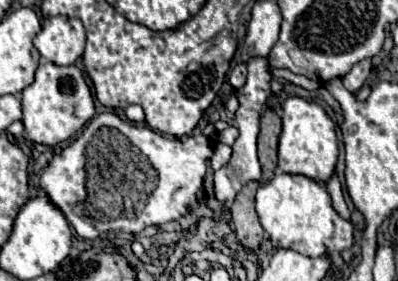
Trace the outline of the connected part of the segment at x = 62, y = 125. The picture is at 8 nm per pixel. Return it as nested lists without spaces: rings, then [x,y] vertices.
[[[41,63],[33,85],[23,89],[21,93],[21,105],[23,105],[23,125],[25,125],[25,139],[33,143],[43,145],[59,145],[73,137],[77,131],[83,129],[83,125],[95,115],[95,103],[93,95],[85,83],[83,71],[75,65],[59,67],[51,63]]]

